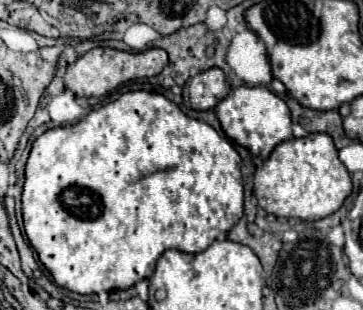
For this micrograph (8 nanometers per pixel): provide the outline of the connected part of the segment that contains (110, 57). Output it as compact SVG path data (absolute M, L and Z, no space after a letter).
M92 48L86 54L82 54L72 66L68 66L64 82L76 96L104 96L124 82L158 76L166 64L168 64L168 54L162 48L148 48L144 52L124 52L116 48Z

